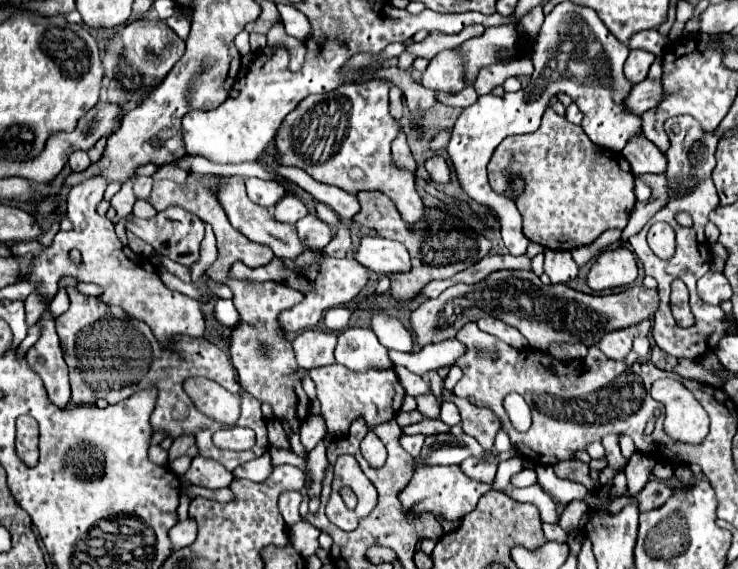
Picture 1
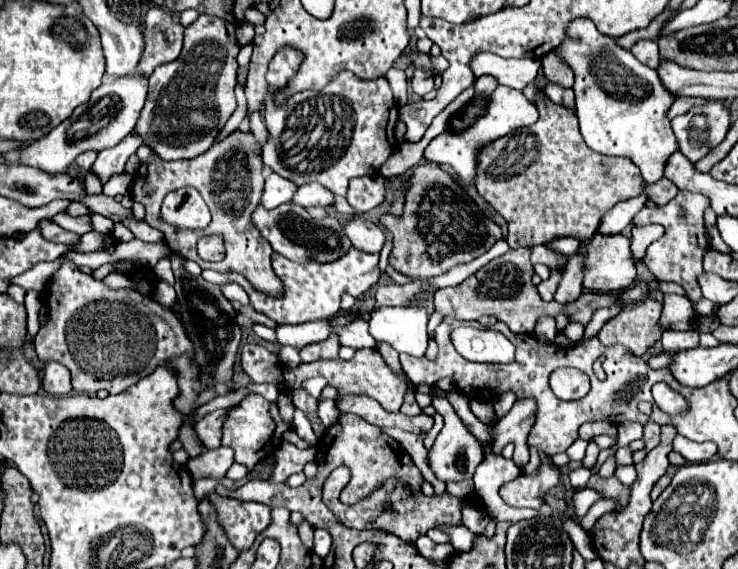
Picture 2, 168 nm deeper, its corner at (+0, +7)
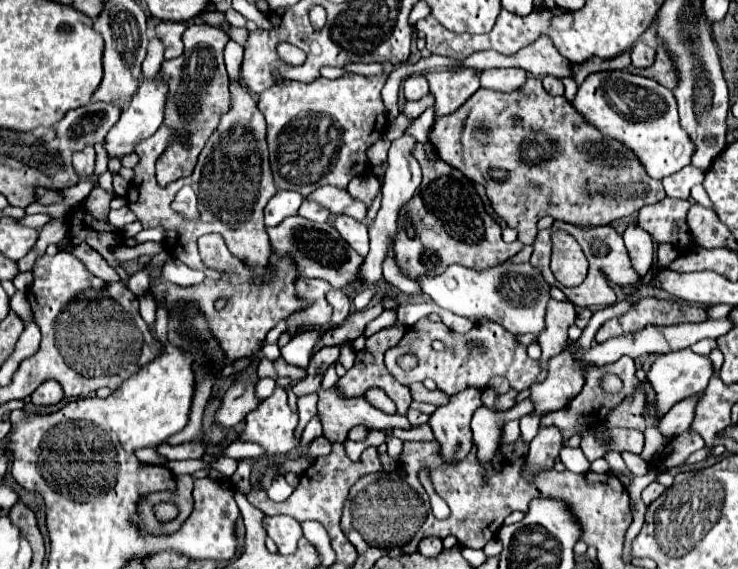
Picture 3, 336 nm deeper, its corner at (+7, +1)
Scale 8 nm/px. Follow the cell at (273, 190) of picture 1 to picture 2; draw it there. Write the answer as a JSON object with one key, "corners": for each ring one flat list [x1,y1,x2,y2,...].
{"corners":[[272,173,268,179,266,179,266,185,264,185,264,193,262,193,262,205,266,209,276,209,278,205,284,205,284,203,292,203,292,197,296,193,298,185]]}

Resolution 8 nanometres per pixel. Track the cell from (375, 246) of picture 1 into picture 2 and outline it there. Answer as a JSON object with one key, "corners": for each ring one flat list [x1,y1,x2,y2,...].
{"corners":[[354,217,344,225,346,235,350,237,352,245,360,251,366,253,380,253,382,245,384,245,384,233,368,219,364,217]]}

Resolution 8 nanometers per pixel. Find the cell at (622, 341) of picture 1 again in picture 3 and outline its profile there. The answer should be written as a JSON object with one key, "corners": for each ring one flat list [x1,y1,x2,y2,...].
{"corners":[[639,299,637,305,625,317,605,321,597,331,597,343,605,343,611,337,621,337,625,333,635,333,645,325,679,325,685,321,705,321,705,311,697,305,659,301,659,299]]}

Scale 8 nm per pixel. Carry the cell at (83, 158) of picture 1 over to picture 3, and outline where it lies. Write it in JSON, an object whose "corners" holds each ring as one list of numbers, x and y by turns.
{"corners":[[85,149,83,153,73,153,73,167,79,177,91,177,95,165,95,149]]}

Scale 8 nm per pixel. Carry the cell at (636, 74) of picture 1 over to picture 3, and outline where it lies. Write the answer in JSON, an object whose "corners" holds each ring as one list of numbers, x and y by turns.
{"corners":[[643,41,635,43,633,51,631,51,631,65,641,69,641,67,651,67,655,61,655,49,645,45]]}

